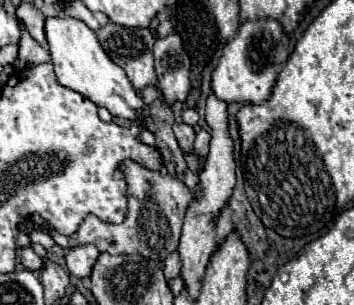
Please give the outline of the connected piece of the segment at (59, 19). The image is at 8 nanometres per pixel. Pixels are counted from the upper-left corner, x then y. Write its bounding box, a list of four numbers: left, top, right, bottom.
[45,16,143,120]

